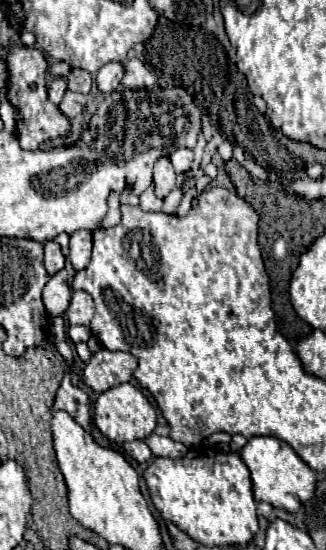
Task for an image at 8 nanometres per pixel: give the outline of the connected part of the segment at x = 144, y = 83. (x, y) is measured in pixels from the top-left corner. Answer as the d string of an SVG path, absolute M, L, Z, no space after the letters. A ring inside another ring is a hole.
M132 59L132 61L126 61L124 67L126 67L126 75L124 75L122 83L128 89L148 89L150 85L156 85L154 75L144 67L142 61Z

